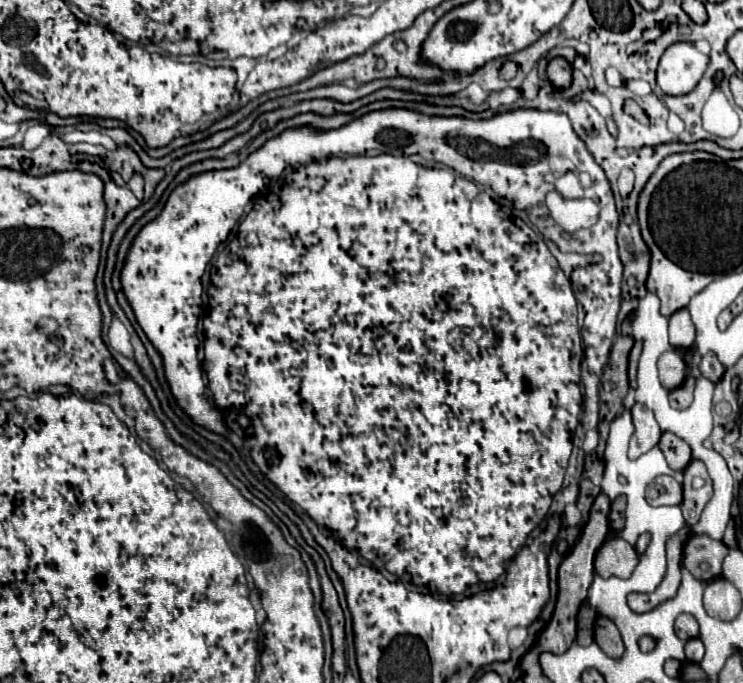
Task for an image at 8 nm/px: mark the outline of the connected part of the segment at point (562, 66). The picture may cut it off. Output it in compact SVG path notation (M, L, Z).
M555 57L547 65L547 77L555 89L567 89L571 85L571 65L563 57Z

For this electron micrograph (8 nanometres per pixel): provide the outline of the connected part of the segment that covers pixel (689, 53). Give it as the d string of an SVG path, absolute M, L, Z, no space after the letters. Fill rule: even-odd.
M673 43L671 47L665 49L659 67L657 67L657 85L661 87L663 93L667 95L685 95L689 91L695 89L695 85L699 83L699 79L703 77L705 69L707 69L709 57L703 55L701 51L695 49L693 43Z

